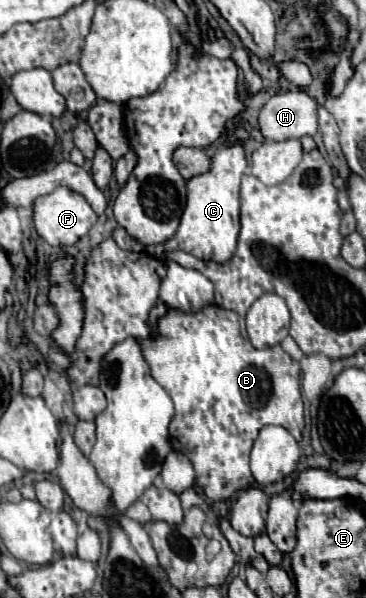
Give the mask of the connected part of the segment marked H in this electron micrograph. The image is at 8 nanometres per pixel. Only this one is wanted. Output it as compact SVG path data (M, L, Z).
M303 89L283 91L273 95L259 113L259 127L267 141L287 141L287 139L301 139L305 135L317 133L317 103L313 97L309 97Z

